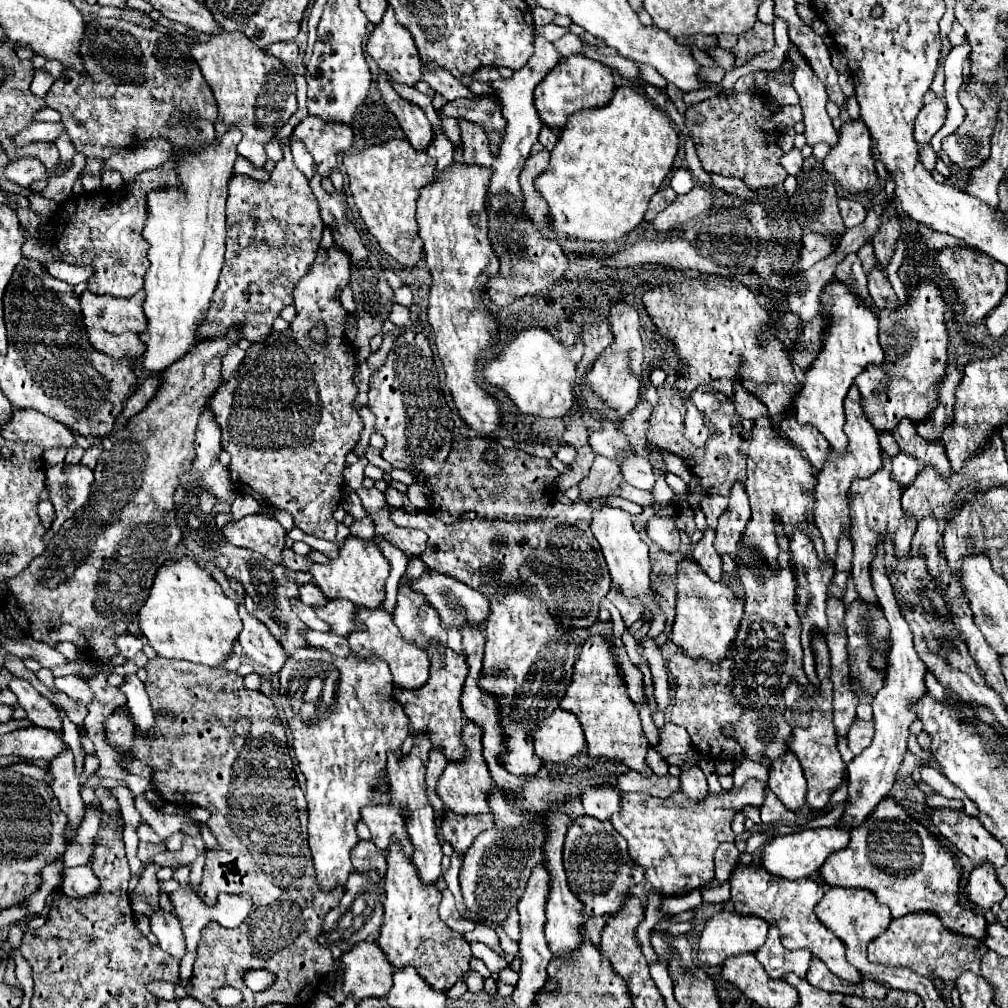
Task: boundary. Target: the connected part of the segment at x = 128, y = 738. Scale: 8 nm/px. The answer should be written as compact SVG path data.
M114 712L108 720L106 720L106 738L110 744L122 748L122 750L130 750L132 746L132 734L134 734L134 726L132 720L124 714L124 712Z

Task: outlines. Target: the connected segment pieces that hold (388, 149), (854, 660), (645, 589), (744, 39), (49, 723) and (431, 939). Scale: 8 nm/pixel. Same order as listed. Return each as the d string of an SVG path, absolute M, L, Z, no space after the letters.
M394 138L358 154L344 156L344 168L350 180L350 192L360 208L360 216L380 248L404 266L414 266L422 256L422 240L416 224L416 200L420 188L432 182L436 158L428 152L418 152L406 139Z
M856 598L848 606L848 610L844 614L844 624L846 624L846 634L848 634L850 678L860 684L860 690L864 690L864 692L868 692L868 694L874 696L884 686L886 672L872 666L872 654L874 654L874 650L888 652L888 648L892 646L892 640L890 640L890 624L888 624L888 620L886 620L886 616L884 616L884 612L882 612L882 608L878 604L862 602L860 598Z
M602 508L598 514L592 516L592 534L598 540L600 550L606 558L612 586L616 586L626 600L640 600L644 606L644 612L652 616L660 608L660 602L658 602L660 596L650 586L652 566L648 558L648 546L640 540L640 534L634 530L630 514L618 508Z
M756 22L750 32L738 36L738 44L732 48L734 66L742 66L744 62L750 62L760 52L772 50L772 48L774 48L774 28L772 28L772 24Z
M12 678L8 688L18 696L18 704L26 710L26 714L34 726L52 728L62 734L62 722L58 718L56 708L50 704L48 698L44 698L38 690L34 690L28 680Z
M394 842L394 844L388 846L386 862L388 862L388 870L386 870L384 882L386 882L388 898L384 898L384 922L382 922L382 928L380 928L378 944L386 952L388 960L394 966L414 966L418 970L418 974L428 984L432 984L432 988L436 988L436 990L448 990L470 968L470 958L472 958L470 944L464 940L462 934L450 930L440 920L440 916L438 916L438 904L440 904L440 898L442 898L442 892L436 888L436 884L426 884L426 882L420 880L416 864L412 862L412 858L408 858L404 854L400 842Z

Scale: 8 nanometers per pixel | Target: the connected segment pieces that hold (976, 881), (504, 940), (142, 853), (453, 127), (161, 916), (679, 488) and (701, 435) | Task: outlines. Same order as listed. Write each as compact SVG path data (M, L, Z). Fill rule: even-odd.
M988 862L976 866L970 876L968 876L968 886L966 886L968 900L978 904L980 908L988 910L996 902L1000 902L1006 896L1006 888L996 876L996 868Z
M496 926L495 929L500 940L501 948L506 954L519 949L518 942L511 940L500 926Z
M166 843L162 844L140 844L138 846L138 858L144 862L144 864L148 864L148 860L154 856L154 854L158 854L158 852L164 852L167 850Z
M438 110L438 116L440 116L440 122L444 126L444 132L446 136L454 142L454 146L458 148L460 146L460 128L458 128L458 122L456 118L450 118L450 116L444 116L440 110Z
M158 910L150 916L150 928L154 936L158 938L158 946L164 952L168 952L174 960L180 962L186 954L186 942L184 942L184 934L182 934L178 918Z
M669 472L666 473L666 483L675 494L688 493L688 488L687 485L684 483L684 481L680 477L672 473Z
M686 400L688 412L686 412L686 420L684 420L684 436L698 448L702 448L707 440L713 434L713 430L704 424L704 419L700 412L696 412L696 408Z

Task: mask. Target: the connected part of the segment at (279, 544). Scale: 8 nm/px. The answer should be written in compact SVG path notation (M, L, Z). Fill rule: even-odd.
M252 514L240 520L224 524L224 536L236 544L250 550L260 550L264 556L280 560L286 530L270 516Z

